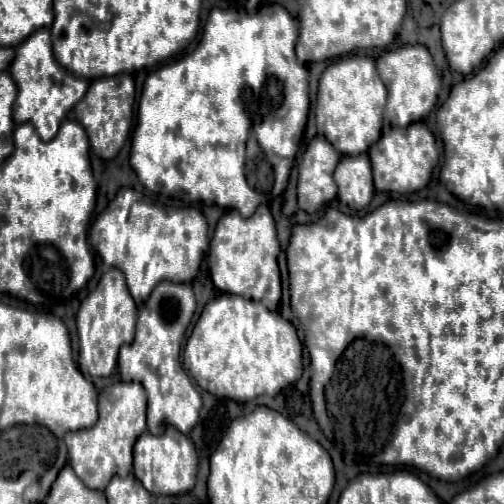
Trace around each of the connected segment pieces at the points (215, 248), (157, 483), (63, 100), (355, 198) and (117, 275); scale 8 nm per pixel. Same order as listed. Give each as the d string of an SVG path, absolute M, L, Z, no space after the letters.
M261 204L253 216L243 218L237 210L227 210L217 222L209 250L211 280L217 290L245 296L247 300L259 300L269 310L277 310L281 300L281 276L277 266L279 240L271 210Z
M167 428L165 434L161 436L153 436L149 432L141 434L133 446L133 458L135 458L133 472L151 494L175 496L185 494L195 486L195 474L199 464L197 450L191 444L191 438L175 428Z
M45 28L37 30L23 44L19 44L15 60L9 68L9 74L13 76L17 84L17 100L13 104L15 124L31 122L37 134L41 136L41 140L45 142L57 134L65 116L85 96L87 86L89 86L87 80L79 76L71 76L71 72L67 72L65 68L57 64L51 50L51 36L49 36L49 30Z
M343 156L335 170L335 182L339 186L339 202L355 210L365 208L375 192L369 156Z
M117 268L105 272L97 288L81 302L77 312L79 368L89 376L103 376L103 378L111 376L117 364L119 348L135 338L135 316L137 316L137 308L127 290L123 272Z

